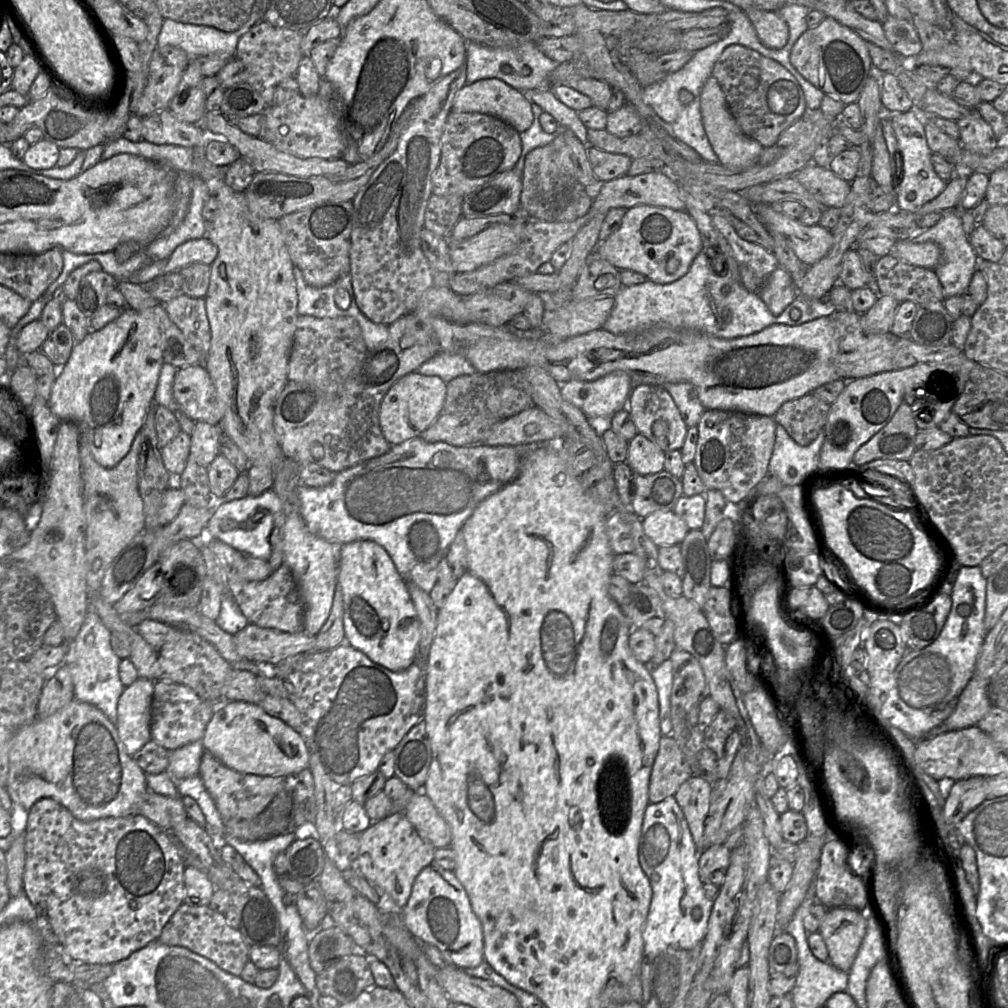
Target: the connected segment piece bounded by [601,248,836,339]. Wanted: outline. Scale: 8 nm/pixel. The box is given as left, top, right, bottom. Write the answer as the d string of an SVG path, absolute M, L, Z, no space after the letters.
M703 248L693 260L688 273L672 283L656 284L647 280L640 284L623 286L614 296L614 306L601 329L619 335L654 326L668 326L679 330L704 332L718 338L733 339L757 333L774 324L799 326L821 317L829 317L836 312L836 307L830 301L828 295L818 301L812 301L809 309L801 312L794 309L797 308L795 306L795 300L797 298L780 315L776 316L772 314L762 301L759 293L747 291L742 283L734 279L730 271L724 276L714 274L705 248Z

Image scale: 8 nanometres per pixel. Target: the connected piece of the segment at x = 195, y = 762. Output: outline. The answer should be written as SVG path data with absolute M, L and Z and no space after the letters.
M202 739L169 751L169 764L165 772L174 780L180 780L199 773L199 766L205 748Z

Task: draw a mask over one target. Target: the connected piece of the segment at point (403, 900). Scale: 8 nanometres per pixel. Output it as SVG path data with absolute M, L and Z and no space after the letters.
M404 813L390 814L386 818L375 821L371 826L358 835L359 852L353 866L376 890L386 894L399 908L404 908L412 892L412 886L419 873L434 863L435 848L423 839Z

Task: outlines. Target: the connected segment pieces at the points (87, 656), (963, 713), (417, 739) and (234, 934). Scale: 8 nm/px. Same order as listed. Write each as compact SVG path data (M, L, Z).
M90 608L75 640L67 644L69 657L65 662L69 664L72 674L74 699L95 706L116 726L117 704L125 686L118 672L121 659L113 652L110 638L111 632Z
M973 676L960 696L950 716L943 722L948 731L977 724L989 711L992 703L988 696L990 679Z
M420 720L409 730L393 753L394 776L412 791L422 792L432 761L424 720Z
M182 903L163 927L158 941L168 946L185 947L235 976L241 975L250 960L250 947L244 942L239 930L230 927L223 914L211 910L208 906L188 906Z

